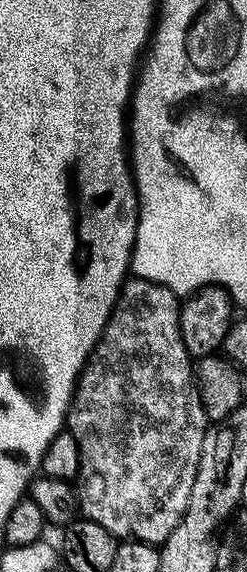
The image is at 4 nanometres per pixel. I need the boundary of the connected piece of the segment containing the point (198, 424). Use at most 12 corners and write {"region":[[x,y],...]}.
{"region":[[129,277],[68,405],[79,513],[178,528],[210,421],[181,299]]}

